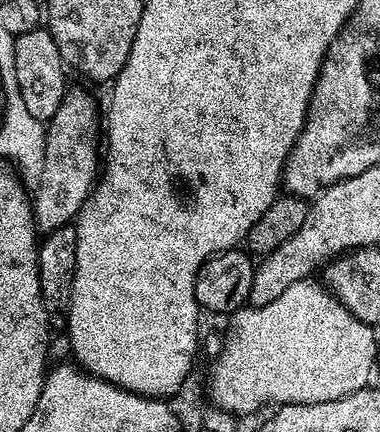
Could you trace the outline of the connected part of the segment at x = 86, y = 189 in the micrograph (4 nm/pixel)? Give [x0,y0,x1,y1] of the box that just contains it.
[31,89,103,235]

